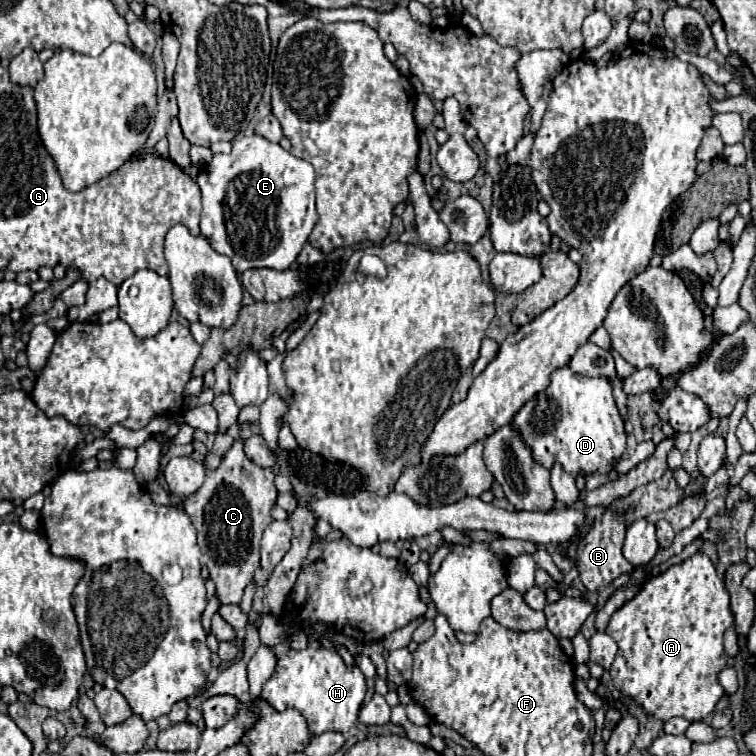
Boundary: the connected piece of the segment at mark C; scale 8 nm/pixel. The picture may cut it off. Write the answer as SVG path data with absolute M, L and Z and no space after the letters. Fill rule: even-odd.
M235 441L223 455L221 467L207 471L203 487L185 501L185 511L197 529L197 543L203 553L201 563L209 569L223 605L241 601L243 589L259 567L261 535L273 521L269 511L277 499L273 477L273 471L265 471L245 457L243 441Z

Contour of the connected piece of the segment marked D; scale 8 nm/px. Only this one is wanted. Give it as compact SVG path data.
M569 367L555 369L551 373L551 385L537 393L533 399L529 399L519 413L513 417L511 423L525 445L531 449L535 463L539 463L545 469L551 469L555 463L559 463L569 475L607 475L613 471L621 455L625 453L625 431L623 431L623 419L619 415L619 407L615 403L611 385L605 377L585 377L569 371Z

